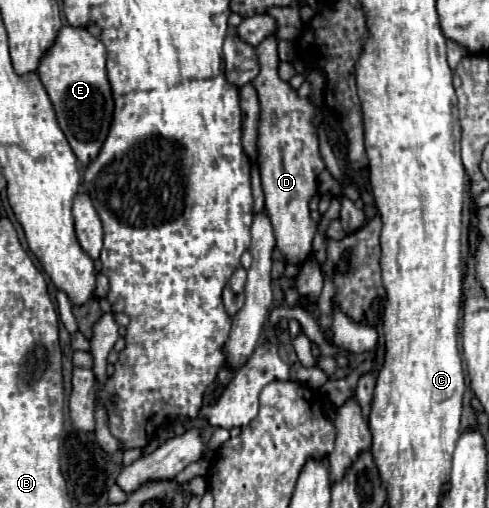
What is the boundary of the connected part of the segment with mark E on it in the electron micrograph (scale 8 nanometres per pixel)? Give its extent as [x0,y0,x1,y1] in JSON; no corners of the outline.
[39,26,113,166]

